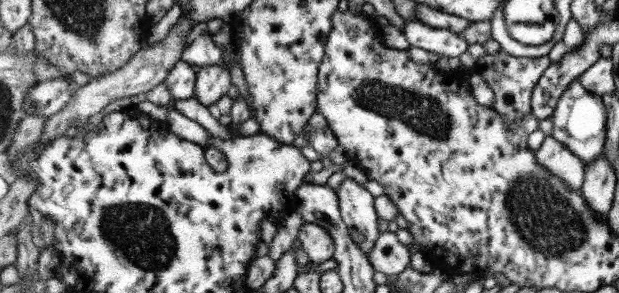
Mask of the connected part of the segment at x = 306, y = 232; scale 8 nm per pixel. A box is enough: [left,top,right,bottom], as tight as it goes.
[297,223,336,264]

